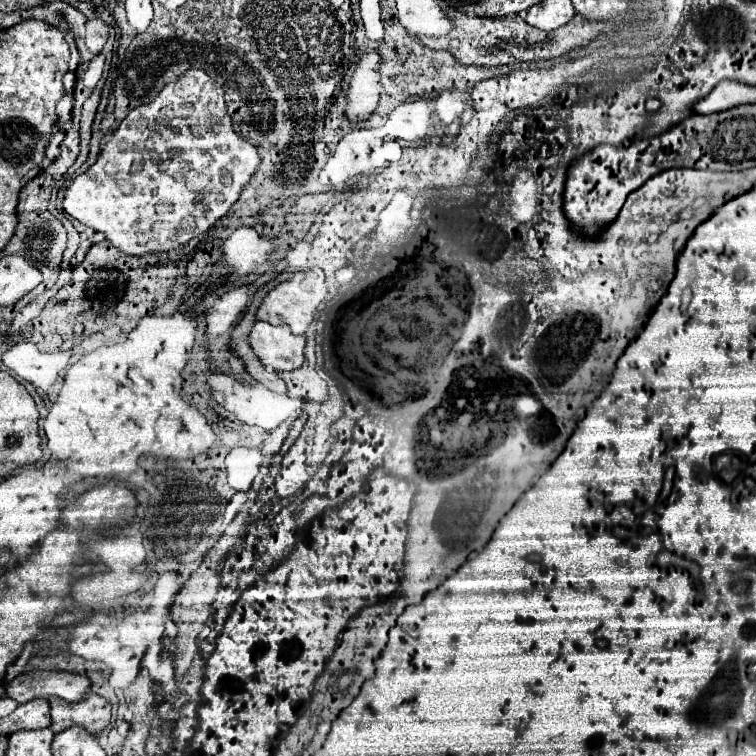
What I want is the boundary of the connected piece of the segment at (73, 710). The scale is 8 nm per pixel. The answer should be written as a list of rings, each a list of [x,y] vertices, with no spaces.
[[[89,692],[81,702],[65,702],[51,696],[51,730],[63,732],[71,726],[81,726],[89,734],[97,736],[111,720],[111,706],[105,698]]]

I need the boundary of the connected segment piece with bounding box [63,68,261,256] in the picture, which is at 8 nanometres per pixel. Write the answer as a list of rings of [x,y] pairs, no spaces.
[[[187,70],[185,74],[181,74],[175,82],[169,82],[157,96],[153,102],[149,104],[141,104],[137,108],[133,108],[127,118],[119,124],[119,128],[113,132],[111,140],[105,144],[105,148],[101,150],[97,162],[87,168],[85,172],[81,172],[73,182],[71,186],[67,188],[65,192],[65,200],[63,200],[63,210],[77,218],[81,224],[97,230],[97,232],[103,232],[105,238],[119,250],[123,250],[125,254],[133,254],[133,256],[139,256],[139,254],[147,254],[147,252],[169,252],[169,250],[175,250],[183,244],[187,244],[191,238],[195,236],[201,236],[205,234],[209,228],[215,226],[215,222],[225,216],[231,206],[239,200],[241,192],[245,190],[245,186],[249,184],[251,176],[255,174],[261,158],[259,158],[259,150],[257,146],[253,146],[251,142],[247,142],[241,134],[235,132],[233,128],[233,122],[231,122],[231,114],[227,112],[227,104],[225,104],[225,90],[221,84],[217,84],[211,76],[207,76],[203,70]]]

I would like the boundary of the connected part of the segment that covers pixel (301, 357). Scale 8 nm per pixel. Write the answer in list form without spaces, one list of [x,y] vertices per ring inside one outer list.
[[[257,322],[249,334],[249,342],[265,366],[277,372],[291,372],[305,362],[305,336],[295,336],[287,326]]]

